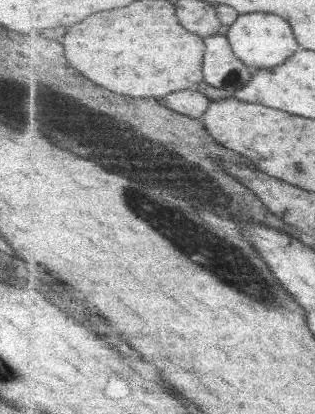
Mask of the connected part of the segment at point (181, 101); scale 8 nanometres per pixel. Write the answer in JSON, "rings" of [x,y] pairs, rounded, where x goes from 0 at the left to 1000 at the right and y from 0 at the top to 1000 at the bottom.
{"rings":[[[625,213],[581,220],[552,220],[511,239],[517,254],[549,268],[632,290],[663,263],[673,242]]]}

